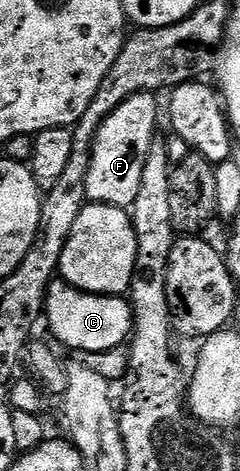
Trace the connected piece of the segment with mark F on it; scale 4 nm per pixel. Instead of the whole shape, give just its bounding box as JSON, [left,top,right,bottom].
[86,93,158,209]

